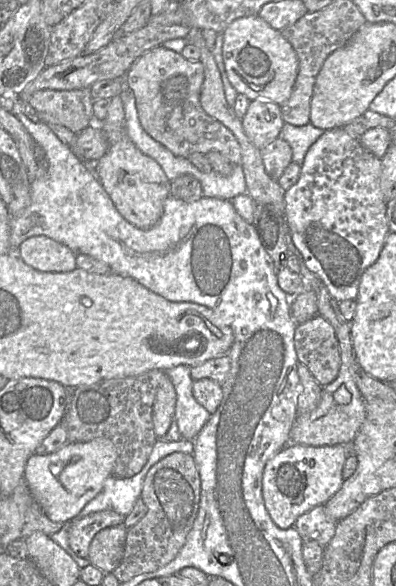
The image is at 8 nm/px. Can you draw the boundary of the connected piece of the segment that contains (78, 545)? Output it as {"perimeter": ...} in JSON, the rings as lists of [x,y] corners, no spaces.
{"perimeter":[[[112,510],[92,513],[74,520],[68,527],[68,543],[74,553],[88,558],[93,537],[102,529],[123,524],[125,517]]]}

